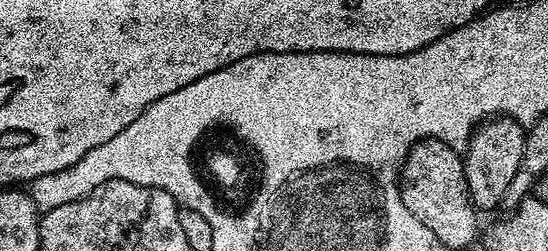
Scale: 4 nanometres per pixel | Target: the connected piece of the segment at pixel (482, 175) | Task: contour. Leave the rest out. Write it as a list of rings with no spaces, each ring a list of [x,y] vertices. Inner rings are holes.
[[[510,117],[489,119],[476,126],[472,138],[463,150],[468,193],[477,210],[500,209],[506,187],[514,180],[524,154],[525,126]]]

